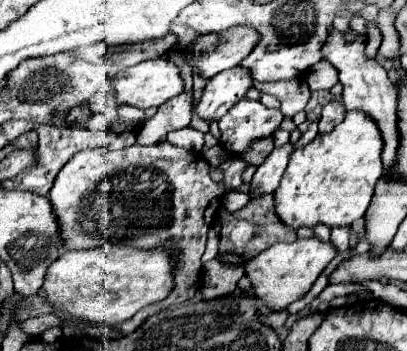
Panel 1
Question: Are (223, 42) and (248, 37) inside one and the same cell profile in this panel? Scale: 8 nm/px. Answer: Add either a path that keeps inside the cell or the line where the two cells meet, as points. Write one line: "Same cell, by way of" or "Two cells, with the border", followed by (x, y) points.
Same cell, by way of (223, 43), (231, 47)

